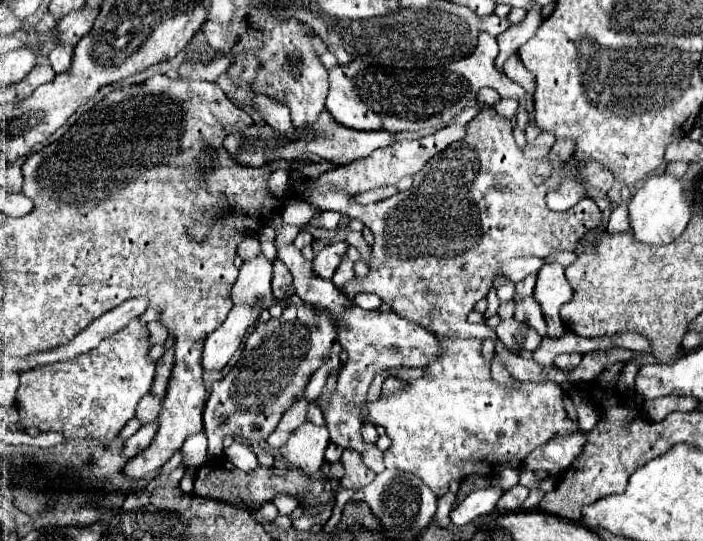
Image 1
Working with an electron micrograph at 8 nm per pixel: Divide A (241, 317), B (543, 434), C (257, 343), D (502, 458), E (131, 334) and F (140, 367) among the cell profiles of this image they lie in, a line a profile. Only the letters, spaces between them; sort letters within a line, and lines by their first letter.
A
B D
C
E F

